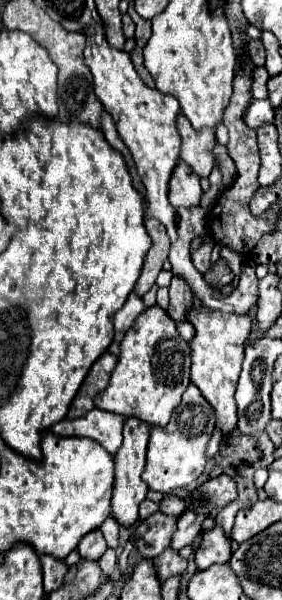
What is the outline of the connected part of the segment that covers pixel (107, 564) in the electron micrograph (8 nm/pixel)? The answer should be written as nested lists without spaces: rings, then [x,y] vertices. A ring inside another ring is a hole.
[[[108,549],[104,555],[102,555],[102,561],[98,561],[98,565],[102,567],[102,571],[110,577],[116,569],[116,551],[114,549]]]

